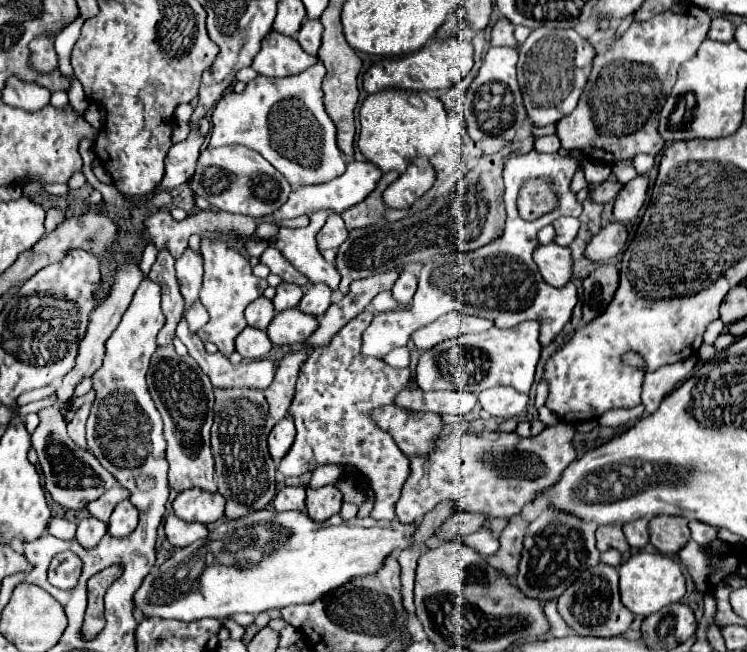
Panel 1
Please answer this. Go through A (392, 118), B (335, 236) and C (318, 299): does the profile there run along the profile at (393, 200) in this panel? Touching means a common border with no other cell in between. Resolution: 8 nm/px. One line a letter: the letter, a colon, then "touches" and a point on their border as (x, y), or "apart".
A: touches (413, 161)
B: apart
C: apart

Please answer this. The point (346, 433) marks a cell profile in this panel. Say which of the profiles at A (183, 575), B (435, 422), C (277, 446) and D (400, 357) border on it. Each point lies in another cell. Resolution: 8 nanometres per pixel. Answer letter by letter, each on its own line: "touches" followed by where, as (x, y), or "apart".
A: touches (382, 519)
B: touches (387, 430)
C: touches (294, 439)
D: touches (394, 366)

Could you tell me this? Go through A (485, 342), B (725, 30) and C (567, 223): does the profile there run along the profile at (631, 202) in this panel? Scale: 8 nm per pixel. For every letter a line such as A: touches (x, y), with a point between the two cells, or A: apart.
A: apart
B: apart
C: apart

